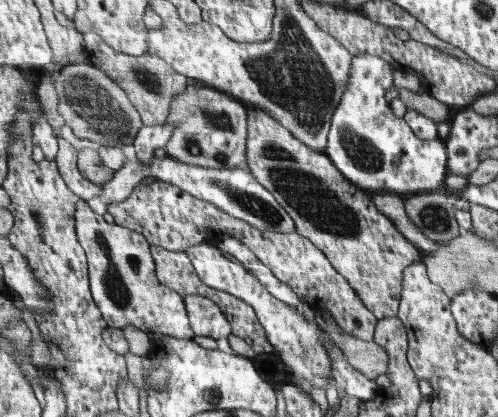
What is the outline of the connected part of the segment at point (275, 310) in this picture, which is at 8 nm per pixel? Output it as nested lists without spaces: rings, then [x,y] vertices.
[[[203,242],[197,246],[191,246],[186,252],[205,284],[214,289],[229,292],[254,308],[267,332],[269,342],[277,350],[276,355],[284,363],[285,370],[291,373],[291,383],[294,386],[307,390],[309,394],[313,394],[315,388],[319,390],[327,388],[332,377],[332,362],[319,325],[309,322],[299,307],[291,307],[289,303],[273,296],[273,293],[270,293],[243,263],[231,262],[221,254],[219,247]]]

